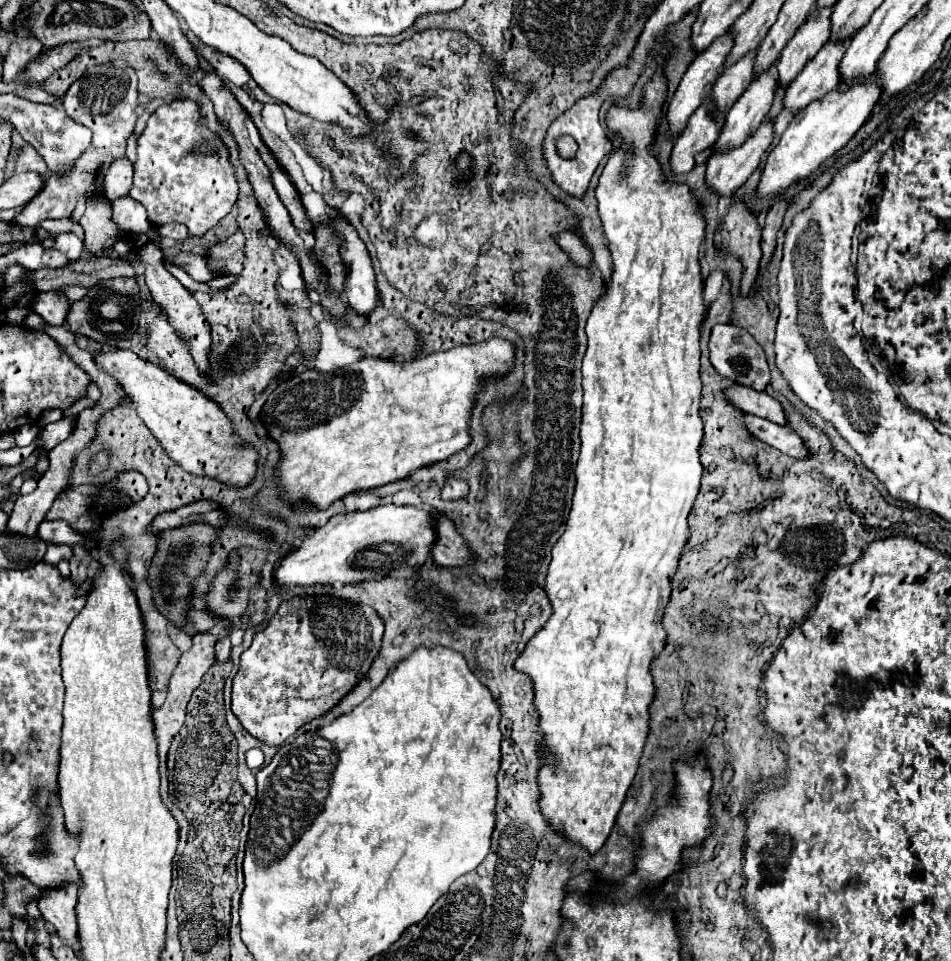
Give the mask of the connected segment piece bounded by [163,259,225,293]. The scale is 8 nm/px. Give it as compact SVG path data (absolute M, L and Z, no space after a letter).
M163 259L165 262L165 266L167 266L167 270L175 278L177 278L185 288L187 288L191 293L194 292L216 292L219 290L224 290L225 288L211 288L206 283L200 283L195 280L193 280L186 272L183 271L183 269L179 268L178 266L173 266L172 264L169 264L166 259Z

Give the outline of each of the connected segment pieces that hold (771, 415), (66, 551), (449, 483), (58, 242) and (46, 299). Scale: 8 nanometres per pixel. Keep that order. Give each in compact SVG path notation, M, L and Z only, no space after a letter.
M731 384L731 388L727 388L727 392L723 392L723 394L727 396L727 400L731 400L731 404L739 406L739 410L743 410L743 412L771 420L775 424L785 424L783 408L779 406L779 402L775 398L771 398L765 392L757 392L753 388L745 388L741 384Z
M51 544L47 548L43 560L49 564L59 564L61 560L71 560L73 558L73 549L67 545Z
M447 478L443 488L441 488L441 498L443 500L463 500L469 492L469 486L463 480L457 478Z
M65 232L55 238L55 250L63 252L69 260L77 260L81 256L81 246L83 242L73 232Z
M39 292L33 300L33 310L45 318L49 326L61 326L65 322L69 304L57 292Z

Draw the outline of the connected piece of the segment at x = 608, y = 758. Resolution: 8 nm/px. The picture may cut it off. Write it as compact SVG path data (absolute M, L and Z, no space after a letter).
M661 70L651 78L651 82L645 84L645 98L639 110L627 110L623 106L613 106L607 112L607 124L611 130L619 132L623 136L623 146L619 150L613 150L609 154L609 160L603 168L603 174L599 176L597 184L597 202L599 202L599 216L603 222L605 236L609 240L609 250L613 258L613 276L611 276L611 288L595 302L595 308L591 310L591 316L587 320L587 338L589 346L583 358L583 424L581 424L581 454L579 462L575 468L577 476L577 486L573 494L573 508L567 518L567 528L563 536L557 540L553 546L553 560L549 564L549 574L545 578L545 592L547 598L551 600L553 614L547 620L547 624L527 642L527 648L521 652L521 656L515 660L515 668L519 672L525 672L531 682L533 682L533 692L535 692L535 710L539 714L539 728L543 732L543 744L539 746L539 758L541 758L541 768L537 772L537 784L539 784L539 810L543 818L547 820L547 826L569 838L571 842L579 844L585 848L589 854L595 854L607 840L615 818L623 806L627 788L631 786L631 780L637 772L639 758L649 734L649 706L651 700L655 698L655 686L653 686L653 676L651 676L651 664L655 656L661 654L665 648L667 632L661 624L663 620L663 610L671 600L671 576L675 574L675 568L679 566L679 556L689 540L689 512L691 504L695 502L695 496L701 488L701 460L699 460L699 448L703 440L703 422L699 416L699 396L701 396L701 378L699 378L699 328L703 322L705 314L705 304L703 304L703 280L699 272L699 248L703 242L703 230L705 230L705 220L703 214L699 212L699 206L695 198L691 196L689 188L685 184L667 184L661 176L657 160L649 154L649 146L653 142L657 118L661 112L661 104L665 100L665 90L667 82L661 74Z

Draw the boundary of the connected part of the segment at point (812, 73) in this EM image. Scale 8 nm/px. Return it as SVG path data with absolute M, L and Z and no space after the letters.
M825 44L817 56L803 68L803 72L785 90L783 110L791 114L803 112L807 104L821 100L839 82L839 60L843 58L843 44Z

